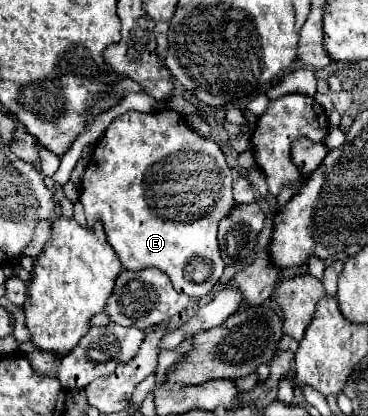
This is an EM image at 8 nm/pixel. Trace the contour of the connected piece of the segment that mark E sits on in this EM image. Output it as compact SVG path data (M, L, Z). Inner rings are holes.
M129 110L129 112L121 114L119 118L115 118L113 124L107 128L105 136L97 142L95 152L93 152L93 156L91 156L91 160L87 164L87 170L83 174L83 180L81 180L81 196L79 196L79 200L85 206L87 224L95 224L97 220L103 222L107 242L111 244L111 248L119 256L123 268L127 268L127 270L143 270L143 268L149 268L149 266L159 268L161 272L165 272L171 278L177 292L183 292L185 296L191 296L191 298L201 298L201 296L207 296L213 290L213 286L219 282L219 278L223 274L223 268L225 268L225 262L221 260L219 246L217 246L217 224L235 206L233 192L231 192L231 180L233 180L233 174L231 174L231 170L229 170L229 166L225 162L225 156L223 156L221 148L213 140L193 132L185 124L181 114L177 114L175 110L159 110L159 112L149 112L149 114Z

